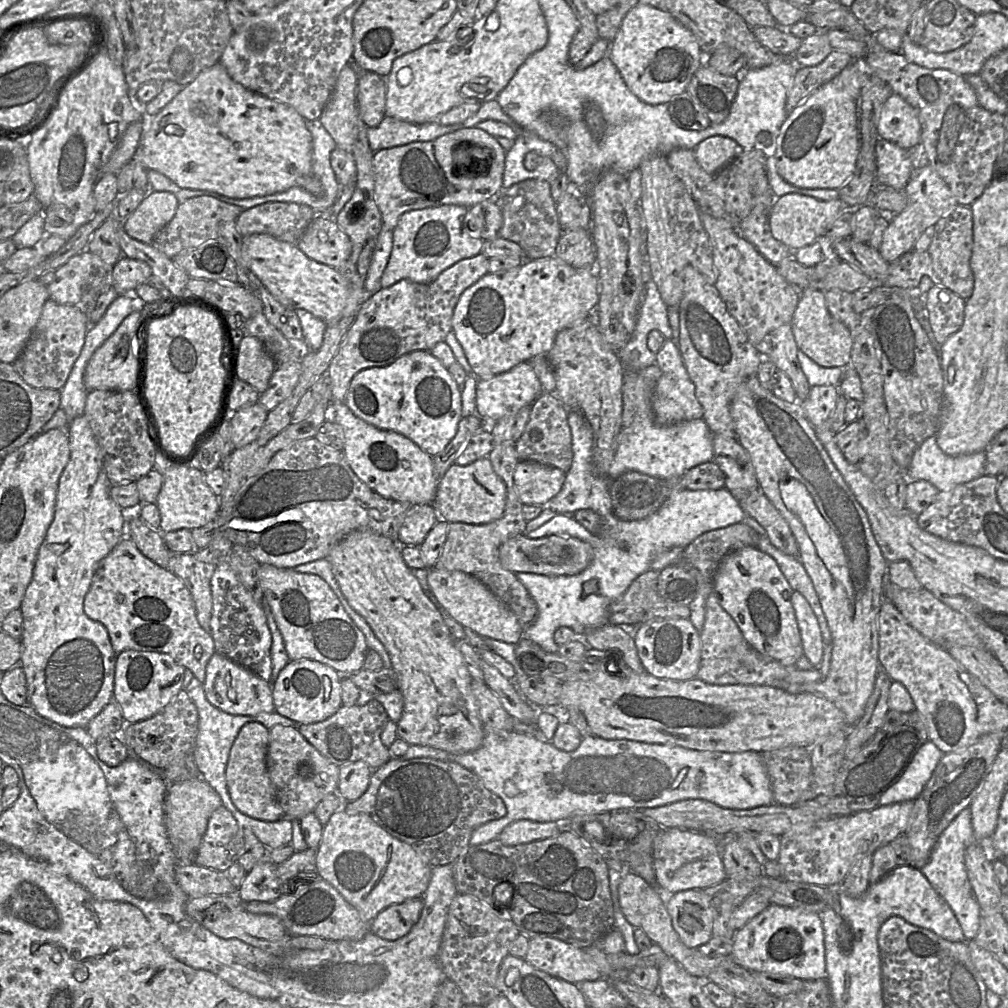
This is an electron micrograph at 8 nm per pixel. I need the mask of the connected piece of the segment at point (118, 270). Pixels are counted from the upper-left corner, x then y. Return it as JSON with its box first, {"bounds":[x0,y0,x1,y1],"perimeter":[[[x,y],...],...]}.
{"bounds":[111,256,151,295],"perimeter":[[[122,256],[111,269],[111,286],[118,295],[132,294],[151,275],[147,263]]]}

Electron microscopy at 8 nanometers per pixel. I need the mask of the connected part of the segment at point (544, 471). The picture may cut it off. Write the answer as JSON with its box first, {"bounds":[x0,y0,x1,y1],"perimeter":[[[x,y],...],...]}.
{"bounds":[514,460,566,505],"perimeter":[[[520,460],[514,471],[514,487],[525,505],[543,505],[556,496],[566,473],[554,466]]]}

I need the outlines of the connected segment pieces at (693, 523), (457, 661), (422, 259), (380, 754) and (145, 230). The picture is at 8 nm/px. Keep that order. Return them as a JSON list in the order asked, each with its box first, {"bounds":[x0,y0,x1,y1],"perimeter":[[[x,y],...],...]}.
[{"bounds":[515,488,765,653],"perimeter":[[[725,488],[719,490],[681,490],[671,495],[654,513],[635,521],[621,520],[615,517],[601,517],[604,526],[601,535],[593,535],[573,516],[558,514],[544,523],[538,529],[527,534],[536,539],[554,534],[568,535],[589,543],[594,551],[592,562],[581,572],[574,575],[543,575],[529,572],[515,573],[524,584],[538,606],[538,616],[535,622],[524,630],[524,637],[537,643],[543,650],[556,653],[559,645],[554,640],[554,633],[560,627],[570,627],[578,635],[584,635],[586,630],[607,624],[609,608],[614,601],[623,595],[630,584],[642,573],[651,568],[651,562],[660,553],[674,548],[684,548],[705,532],[724,528],[732,524],[744,522],[759,535],[765,535],[765,529],[752,517],[746,516],[740,503]]]},{"bounds":[326,530,485,753],"perimeter":[[[356,530],[333,547],[326,559],[349,605],[367,621],[390,656],[398,690],[404,698],[403,713],[397,722],[398,737],[410,745],[431,746],[452,753],[479,748],[485,727],[472,693],[472,675],[441,613],[405,563],[399,543],[368,530]]]},{"bounds":[381,205,484,288],"perimeter":[[[441,205],[411,210],[402,214],[393,229],[392,252],[381,277],[381,288],[388,288],[402,279],[426,284],[460,260],[482,252],[484,240],[470,234],[465,224],[468,209],[458,205]]]},{"bounds":[298,699,392,770],"perimeter":[[[372,699],[362,706],[342,705],[336,713],[323,721],[300,724],[298,731],[323,756],[338,767],[363,761],[375,770],[392,758],[389,747],[381,741],[381,734],[389,720],[383,705]]]},{"bounds":[123,191,179,244],"perimeter":[[[151,191],[123,221],[123,228],[133,239],[151,244],[157,233],[174,217],[179,202],[167,191]]]}]

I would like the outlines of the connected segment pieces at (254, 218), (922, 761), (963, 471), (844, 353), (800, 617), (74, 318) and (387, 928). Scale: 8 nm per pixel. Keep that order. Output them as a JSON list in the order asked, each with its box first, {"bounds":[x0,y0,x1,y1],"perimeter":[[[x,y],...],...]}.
[{"bounds":[236,202,316,244],"perimeter":[[[268,202],[243,210],[236,219],[236,226],[242,236],[268,234],[297,244],[316,215],[308,205]]]},{"bounds":[879,740,943,805],"perimeter":[[[927,740],[915,753],[900,779],[882,794],[879,805],[914,801],[922,792],[943,754],[931,740]]]},{"bounds":[904,437,986,492],"perimeter":[[[936,437],[926,439],[914,452],[910,466],[904,472],[908,482],[927,481],[939,492],[949,492],[957,486],[971,482],[984,475],[986,450],[960,456],[949,456],[939,448]]]},{"bounds":[792,288,853,368],"perimeter":[[[817,288],[803,290],[792,319],[792,331],[799,350],[816,364],[826,368],[851,367],[853,335],[843,323],[829,313],[824,291]]]},{"bounds":[790,591,824,667],"perimeter":[[[798,591],[791,593],[790,601],[800,631],[804,655],[813,667],[818,667],[823,657],[824,643],[817,617],[809,602]]]},{"bounds":[12,298,90,390],"perimeter":[[[48,298],[24,350],[12,364],[28,385],[61,390],[80,355],[89,328],[90,323],[81,307],[58,304]]]},{"bounds":[370,896,423,941],"perimeter":[[[423,896],[382,910],[370,923],[370,932],[388,941],[395,941],[409,933],[418,922],[423,909]]]}]

